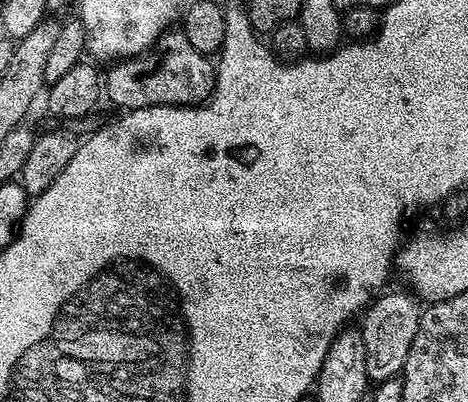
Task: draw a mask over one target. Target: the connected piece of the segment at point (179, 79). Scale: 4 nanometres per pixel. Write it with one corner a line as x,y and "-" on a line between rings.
181,29
164,31
148,51
110,67
103,75
103,95
122,112
144,107
196,107
213,94
217,80
214,60
195,49

